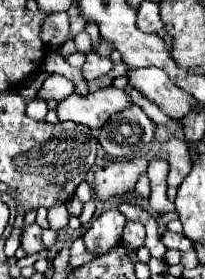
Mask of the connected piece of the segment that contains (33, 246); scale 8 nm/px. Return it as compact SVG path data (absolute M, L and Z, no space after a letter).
M36 222L32 226L26 226L24 228L22 238L20 238L20 244L26 250L26 254L34 254L34 252L40 252L44 248L42 242L40 242L40 236L42 236L42 228Z

